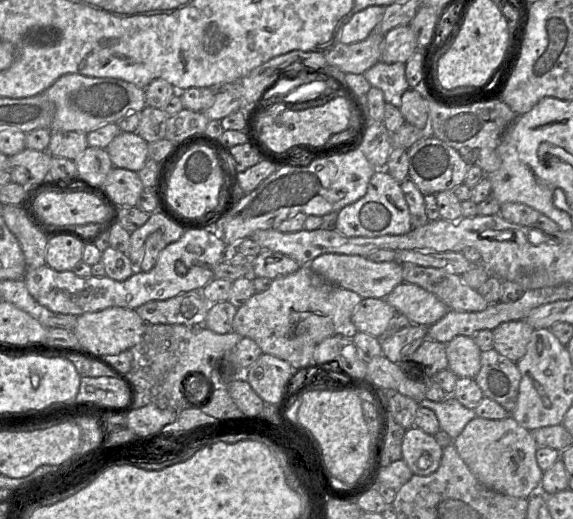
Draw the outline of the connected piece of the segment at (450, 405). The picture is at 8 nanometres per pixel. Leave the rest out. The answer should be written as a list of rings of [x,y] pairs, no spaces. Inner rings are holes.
[[[448,396],[443,402],[423,399],[419,406],[431,409],[437,416],[440,430],[453,440],[461,434],[467,423],[476,417],[474,409],[463,406],[454,396]]]

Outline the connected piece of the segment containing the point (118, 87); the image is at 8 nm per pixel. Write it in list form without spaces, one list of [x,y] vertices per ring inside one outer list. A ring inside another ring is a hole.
[[[76,73],[61,76],[43,93],[54,103],[52,131],[90,131],[110,123],[117,123],[130,113],[140,113],[146,107],[145,88],[133,83],[108,77],[89,77]]]

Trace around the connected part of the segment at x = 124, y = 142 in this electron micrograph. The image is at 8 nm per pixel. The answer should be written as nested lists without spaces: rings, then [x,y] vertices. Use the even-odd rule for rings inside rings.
[[[120,132],[106,148],[114,167],[139,172],[148,161],[148,142],[136,132]]]

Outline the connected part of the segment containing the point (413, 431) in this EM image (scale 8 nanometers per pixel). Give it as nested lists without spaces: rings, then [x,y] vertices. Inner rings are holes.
[[[413,426],[406,430],[402,441],[402,459],[415,475],[428,476],[435,472],[443,455],[443,448],[434,435]]]

